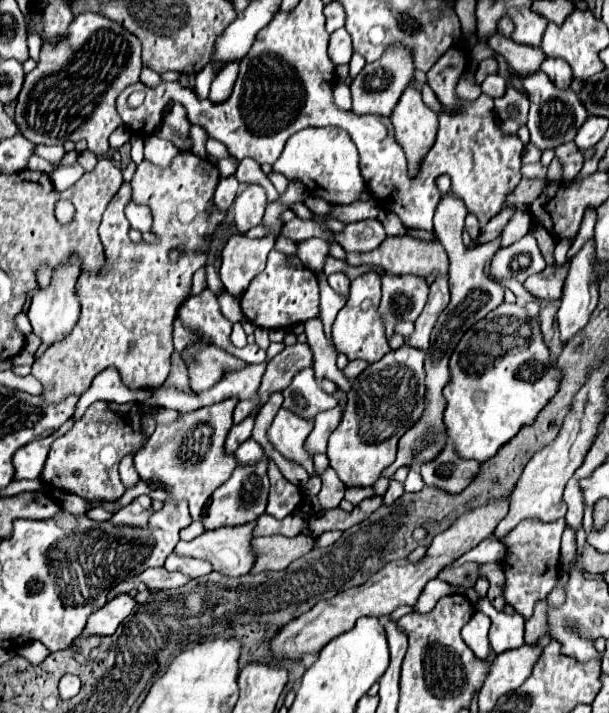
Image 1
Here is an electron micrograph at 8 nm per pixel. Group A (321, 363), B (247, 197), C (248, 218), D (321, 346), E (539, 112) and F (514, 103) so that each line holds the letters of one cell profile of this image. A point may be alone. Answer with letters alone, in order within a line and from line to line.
A D
B C
E
F

